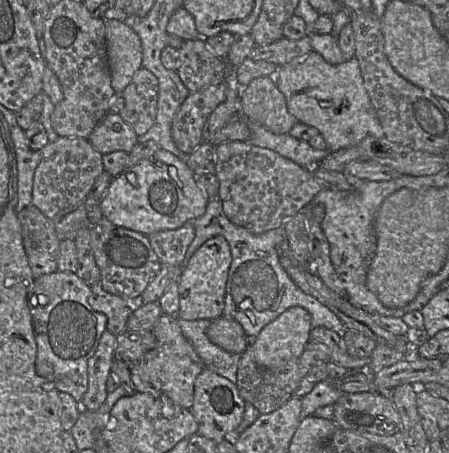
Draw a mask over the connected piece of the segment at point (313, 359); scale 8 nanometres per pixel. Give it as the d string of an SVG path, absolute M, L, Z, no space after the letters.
M310 339L300 357L291 359L279 367L260 366L254 359L252 341L250 341L238 363L236 385L245 402L252 403L260 415L271 413L283 406L294 395L294 391L307 374L315 378L315 382L327 379L329 377L328 362L330 361L329 348L321 342Z

